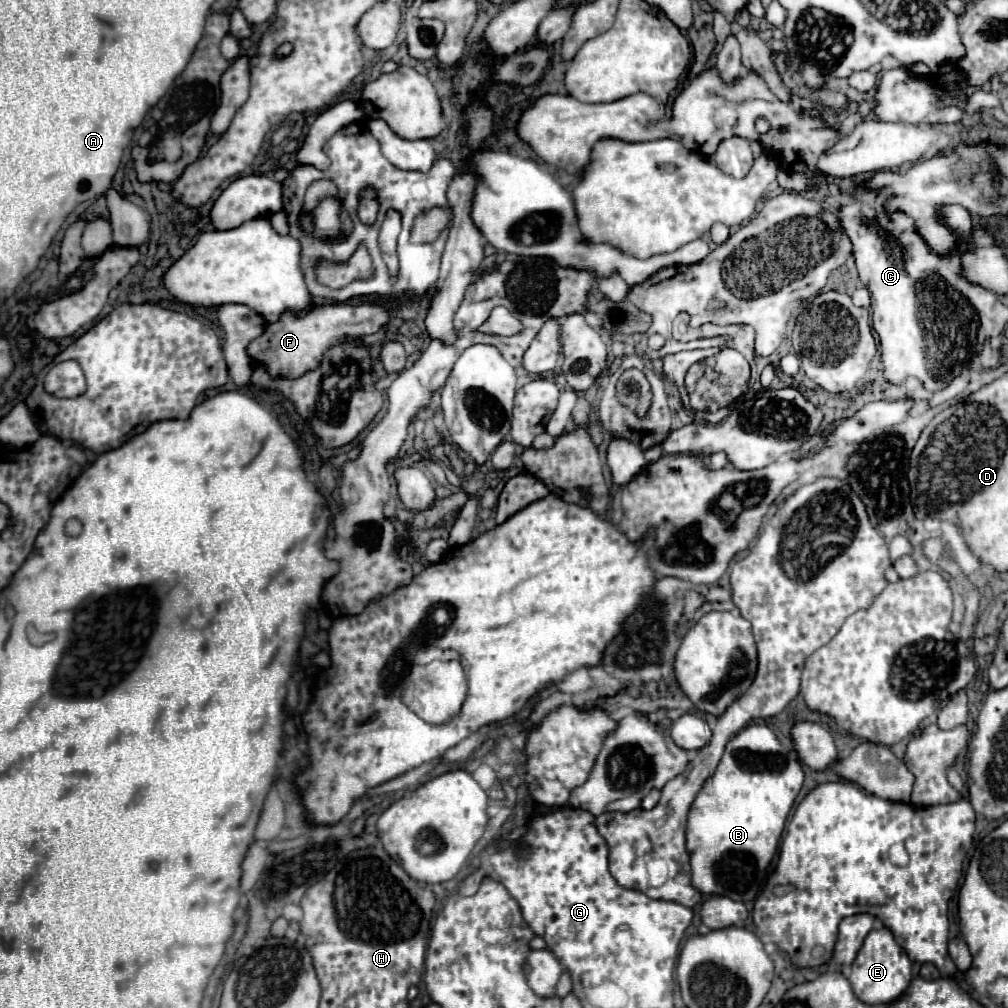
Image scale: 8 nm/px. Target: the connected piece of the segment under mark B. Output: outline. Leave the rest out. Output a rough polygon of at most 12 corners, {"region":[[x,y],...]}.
{"region":[[734,734],[688,812],[692,886],[754,900],[804,772]]}

